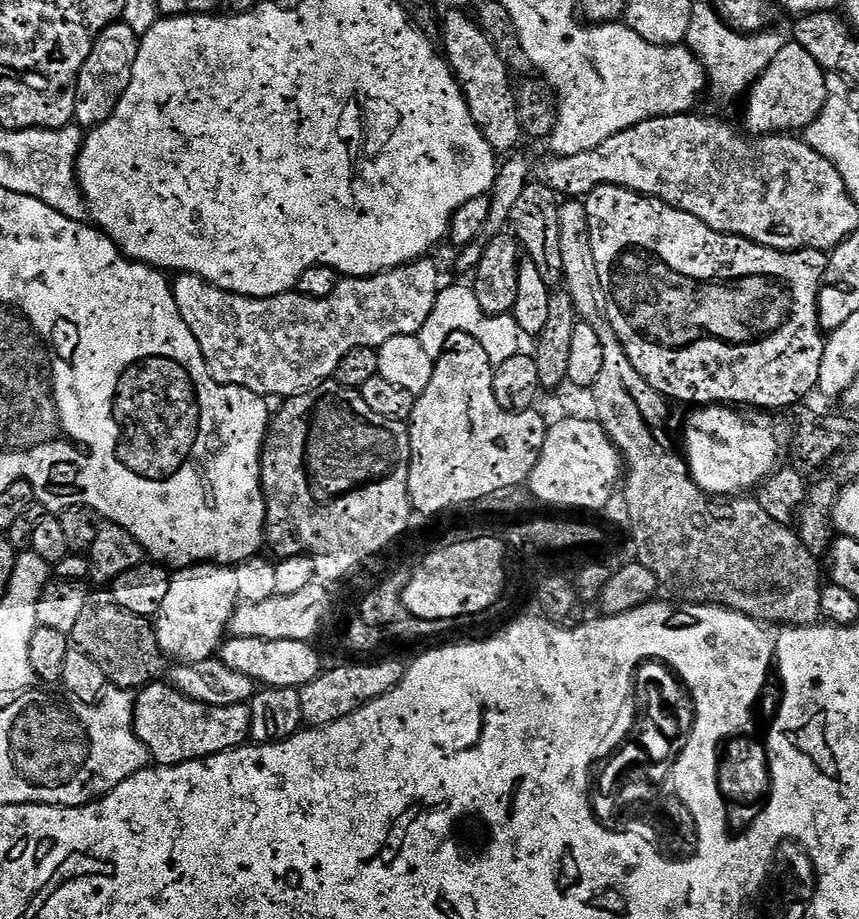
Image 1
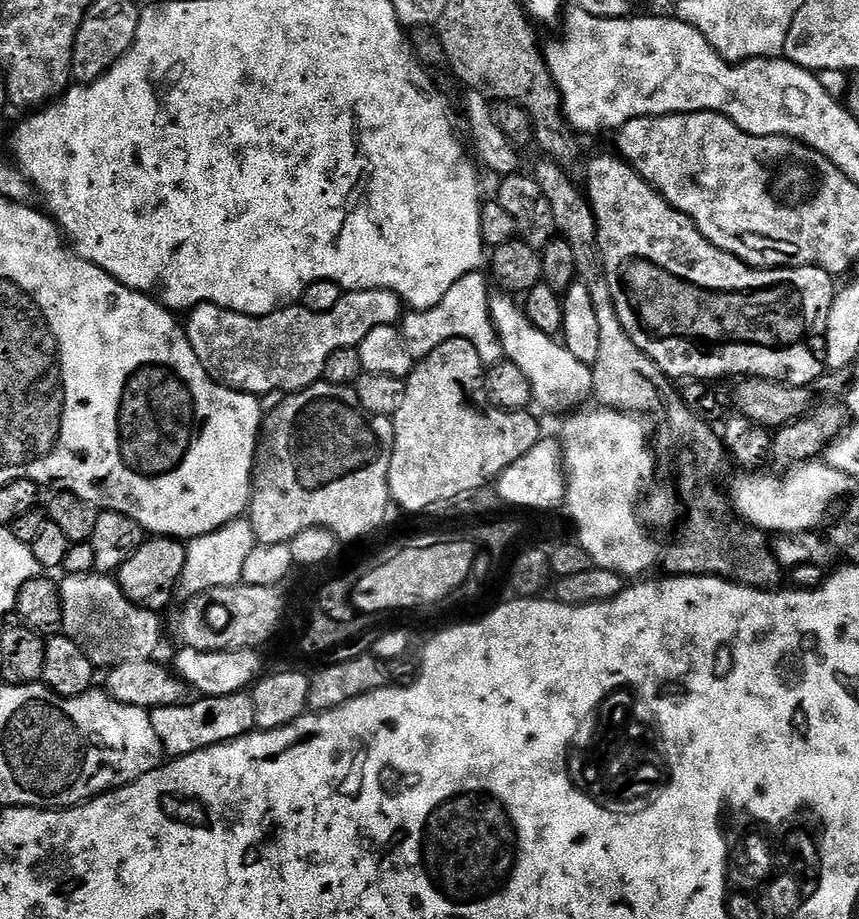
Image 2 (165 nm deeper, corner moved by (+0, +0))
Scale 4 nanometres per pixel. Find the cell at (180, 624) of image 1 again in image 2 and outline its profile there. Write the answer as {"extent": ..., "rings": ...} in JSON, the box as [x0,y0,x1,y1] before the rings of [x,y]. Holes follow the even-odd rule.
{"extent":[177,518,257,600],"rings":[[[246,518],[232,520],[208,535],[196,536],[185,547],[187,556],[177,584],[177,595],[189,600],[210,589],[232,588],[241,583],[242,567],[245,566],[246,558],[250,556],[250,551],[256,547],[257,542],[252,523]]]}

